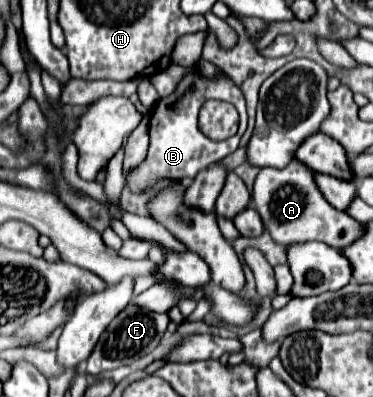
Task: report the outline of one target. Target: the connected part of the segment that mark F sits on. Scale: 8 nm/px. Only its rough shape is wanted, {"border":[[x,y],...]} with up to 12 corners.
{"border":[[126,306],[86,370],[132,364],[160,344],[168,314]]}

